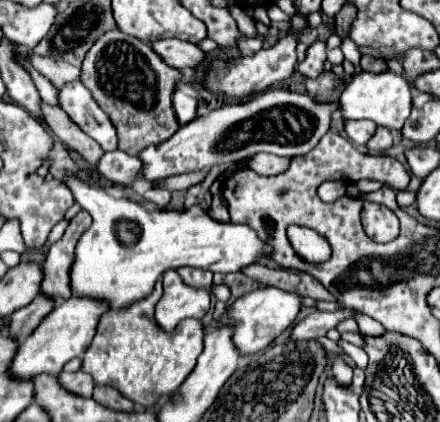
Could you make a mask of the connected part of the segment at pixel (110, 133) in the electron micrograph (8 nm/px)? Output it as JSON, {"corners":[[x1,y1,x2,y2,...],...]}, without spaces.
{"corners":[[82,82,66,84,60,90,60,106,90,138,94,138,102,150,110,152,118,148,118,136,114,124,96,104,92,94]]}

